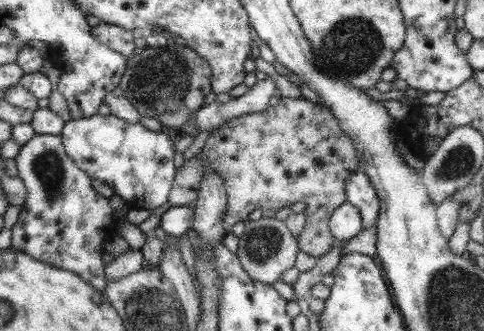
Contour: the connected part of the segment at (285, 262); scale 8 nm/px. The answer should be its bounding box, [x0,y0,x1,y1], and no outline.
[236,214,299,285]

